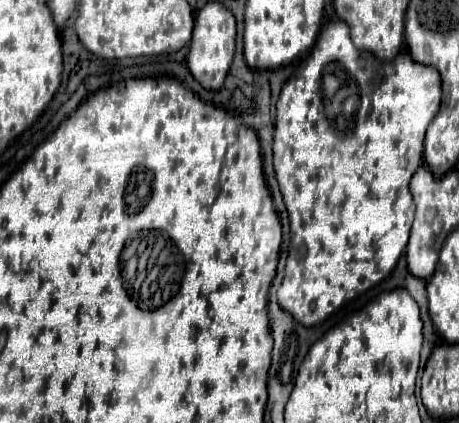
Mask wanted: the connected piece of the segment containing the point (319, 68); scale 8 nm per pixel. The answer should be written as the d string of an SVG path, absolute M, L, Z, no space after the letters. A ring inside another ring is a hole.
M334 20L322 28L316 46L306 56L300 70L296 70L296 74L284 84L278 104L276 104L276 134L274 134L272 164L274 164L274 176L280 184L284 206L286 206L288 218L290 218L290 246L288 246L288 260L286 260L286 268L284 268L284 280L278 288L278 304L282 306L282 310L292 314L292 318L296 322L302 322L304 326L314 326L314 324L324 322L330 314L334 314L348 300L354 300L356 296L364 294L366 290L376 286L380 280L384 280L394 270L398 258L402 256L402 252L408 244L408 234L410 234L410 226L414 220L414 200L408 190L408 184L410 184L410 178L414 176L414 172L418 170L418 166L422 164L422 144L424 144L426 128L440 108L440 94L442 94L440 74L434 66L418 64L406 52L402 52L394 60L378 66L374 56L360 52L352 44L350 28L342 20ZM376 76L380 78L378 86L374 86Z

